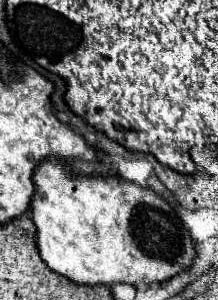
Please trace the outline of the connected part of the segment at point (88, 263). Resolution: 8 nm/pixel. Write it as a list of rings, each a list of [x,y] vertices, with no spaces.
[[[46,160],[38,166],[34,174],[36,194],[30,204],[30,212],[38,230],[38,250],[44,262],[56,274],[70,278],[76,284],[162,284],[172,276],[186,272],[194,258],[196,248],[182,220],[176,216],[174,208],[150,188],[138,186],[120,178],[88,178],[70,172],[58,160]]]

